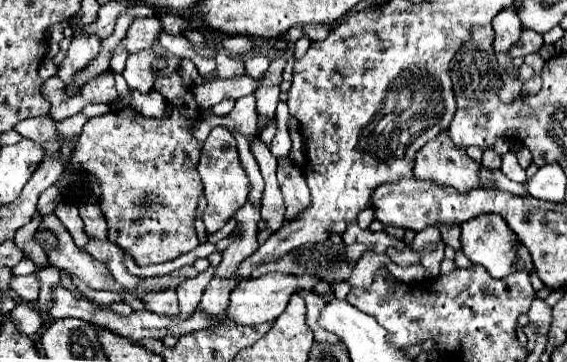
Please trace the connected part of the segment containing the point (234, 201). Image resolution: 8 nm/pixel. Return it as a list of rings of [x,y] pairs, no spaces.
[[[215,127],[209,133],[209,137],[205,139],[205,149],[201,153],[201,161],[197,165],[197,171],[203,181],[205,199],[207,199],[203,223],[207,227],[207,233],[215,233],[235,215],[237,209],[241,209],[245,205],[247,193],[249,193],[249,177],[239,161],[235,137],[229,131],[225,131],[223,127]]]

